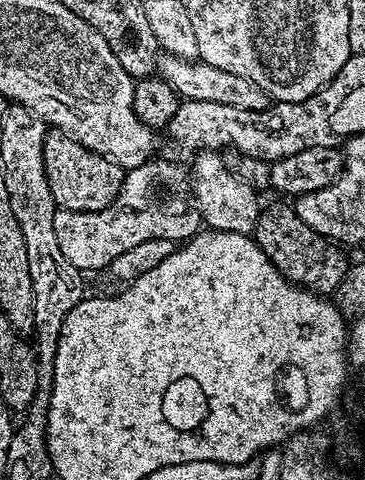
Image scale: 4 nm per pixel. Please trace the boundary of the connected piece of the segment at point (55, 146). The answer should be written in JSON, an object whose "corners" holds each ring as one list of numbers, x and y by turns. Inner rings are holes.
{"corners":[[50,129,43,140,43,168,51,188,53,203,62,210,99,212,107,208,121,194,126,171,119,164,83,148,61,130]]}

